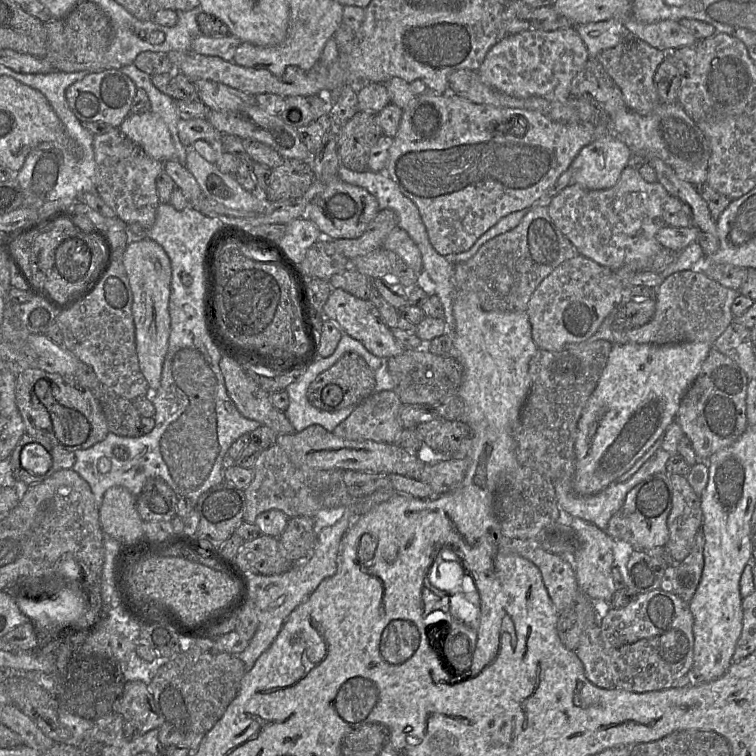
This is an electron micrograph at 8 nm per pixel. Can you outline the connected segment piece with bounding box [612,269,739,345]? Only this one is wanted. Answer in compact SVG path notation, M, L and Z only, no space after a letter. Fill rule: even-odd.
M701 269L675 272L664 278L655 292L655 312L652 319L637 328L614 329L612 344L713 344L733 321L731 305L739 294L738 290L727 288L708 278Z

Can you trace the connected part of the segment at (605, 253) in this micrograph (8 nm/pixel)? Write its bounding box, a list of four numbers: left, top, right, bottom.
[547,166,668,271]

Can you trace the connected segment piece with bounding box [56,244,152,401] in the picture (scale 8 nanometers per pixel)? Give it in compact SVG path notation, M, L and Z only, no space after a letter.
M126 246L114 249L110 268L96 289L70 308L57 313L56 322L63 335L62 347L90 366L102 385L133 401L139 396L151 396L152 392L140 370L136 352L133 295L123 265Z

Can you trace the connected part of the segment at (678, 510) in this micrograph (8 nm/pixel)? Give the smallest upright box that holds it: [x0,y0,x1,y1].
[665,473,703,564]

